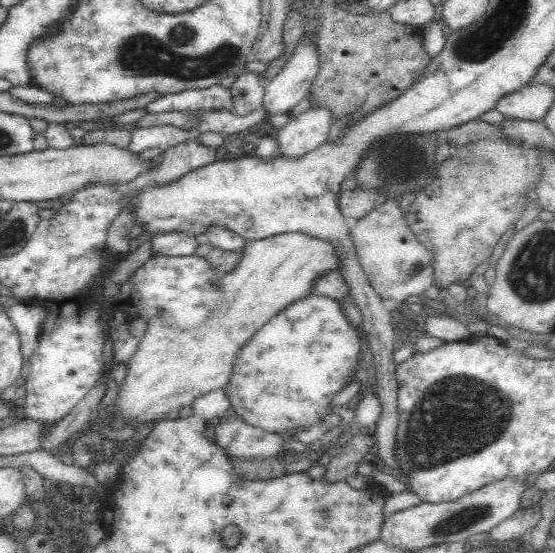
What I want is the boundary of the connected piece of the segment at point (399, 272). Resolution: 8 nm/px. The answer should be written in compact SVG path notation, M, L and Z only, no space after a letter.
M385 197L377 206L370 210L363 218L350 222L350 235L355 245L358 259L367 279L381 299L394 300L403 304L408 297L423 296L425 290L434 284L433 263L431 253L421 244L415 234L409 229L401 209L397 206L397 199Z

